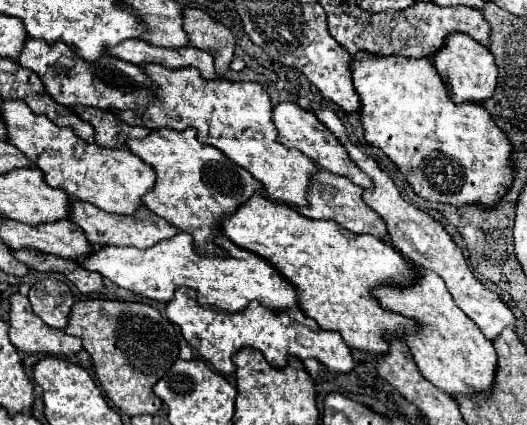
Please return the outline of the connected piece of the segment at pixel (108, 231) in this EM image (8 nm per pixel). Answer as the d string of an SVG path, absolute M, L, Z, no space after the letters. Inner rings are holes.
M74 200L74 210L70 212L70 220L76 222L84 234L88 236L92 246L134 246L134 248L150 248L160 240L172 238L174 234L178 234L180 230L166 222L164 218L158 218L156 214L152 214L148 208L142 208L138 214L134 216L120 216L120 214L110 214L104 210L98 210L94 204L88 202L78 202Z

